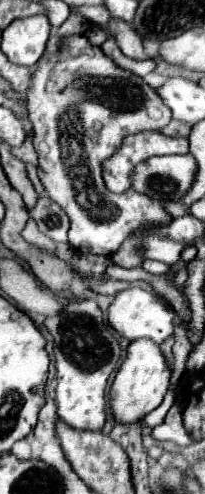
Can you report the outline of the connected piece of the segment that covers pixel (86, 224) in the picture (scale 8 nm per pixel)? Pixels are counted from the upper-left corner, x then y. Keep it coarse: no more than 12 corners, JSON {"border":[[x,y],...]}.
{"border":[[86,37],[28,93],[38,177],[74,251],[172,219],[102,161],[172,111]]}

